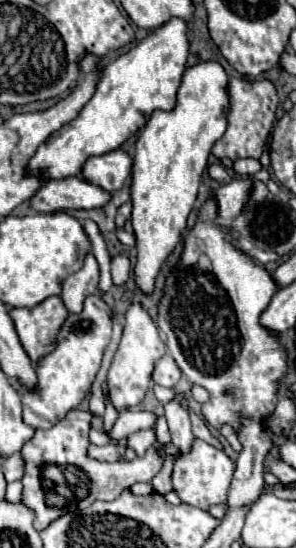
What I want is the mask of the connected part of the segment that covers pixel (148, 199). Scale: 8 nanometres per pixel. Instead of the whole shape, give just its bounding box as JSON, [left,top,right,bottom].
[132,62,228,294]

